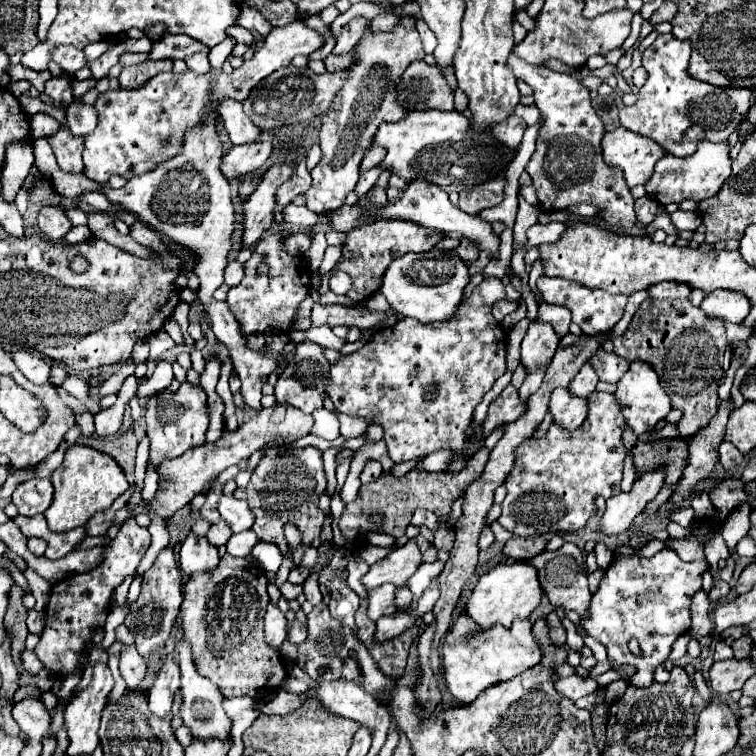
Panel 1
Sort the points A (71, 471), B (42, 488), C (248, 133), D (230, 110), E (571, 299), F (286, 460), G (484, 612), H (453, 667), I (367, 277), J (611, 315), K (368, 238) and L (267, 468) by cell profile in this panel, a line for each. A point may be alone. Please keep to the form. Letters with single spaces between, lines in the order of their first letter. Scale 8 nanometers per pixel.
A
B
C D
E J
F L
G
H
I K

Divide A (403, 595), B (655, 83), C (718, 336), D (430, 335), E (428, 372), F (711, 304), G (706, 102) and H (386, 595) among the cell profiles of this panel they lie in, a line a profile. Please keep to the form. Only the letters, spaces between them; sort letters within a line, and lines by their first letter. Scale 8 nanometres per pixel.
A
B G
C
D E
F
H

